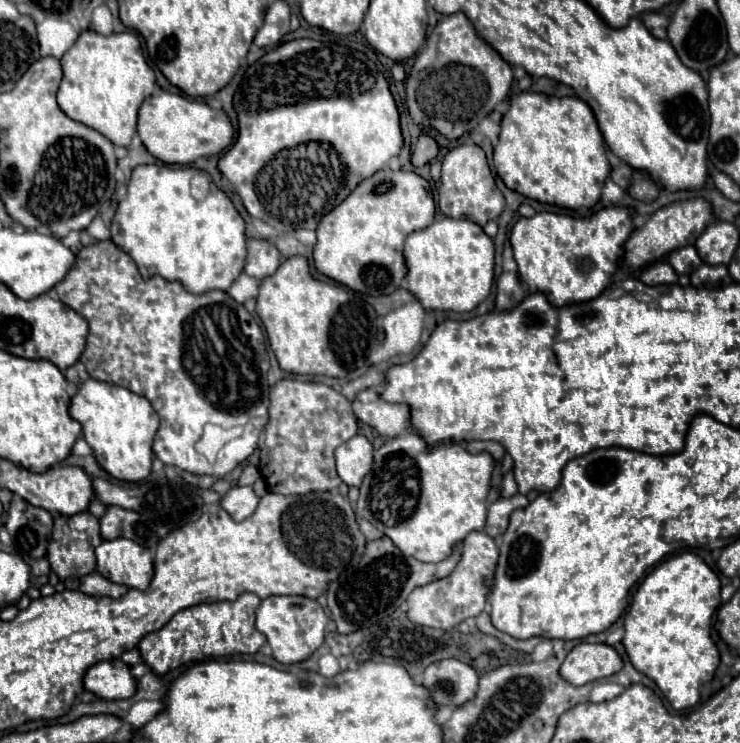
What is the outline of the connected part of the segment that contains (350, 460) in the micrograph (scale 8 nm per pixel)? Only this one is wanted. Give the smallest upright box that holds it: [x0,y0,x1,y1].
[335,435,373,487]

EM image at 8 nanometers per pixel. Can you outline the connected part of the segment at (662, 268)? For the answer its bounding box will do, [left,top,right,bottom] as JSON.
[639,263,677,285]

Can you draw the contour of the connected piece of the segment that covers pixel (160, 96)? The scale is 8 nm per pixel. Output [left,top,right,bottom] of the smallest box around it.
[137,91,233,165]

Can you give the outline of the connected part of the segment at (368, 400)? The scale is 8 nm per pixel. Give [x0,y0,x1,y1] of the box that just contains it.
[353,389,411,437]

